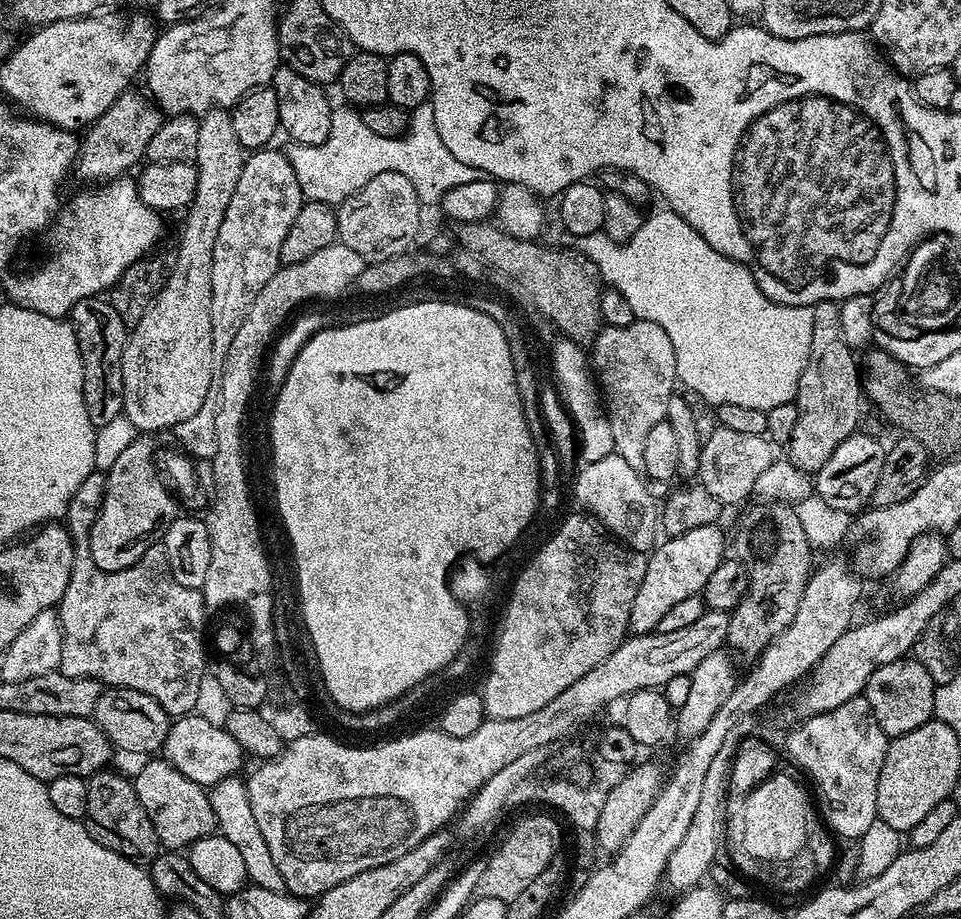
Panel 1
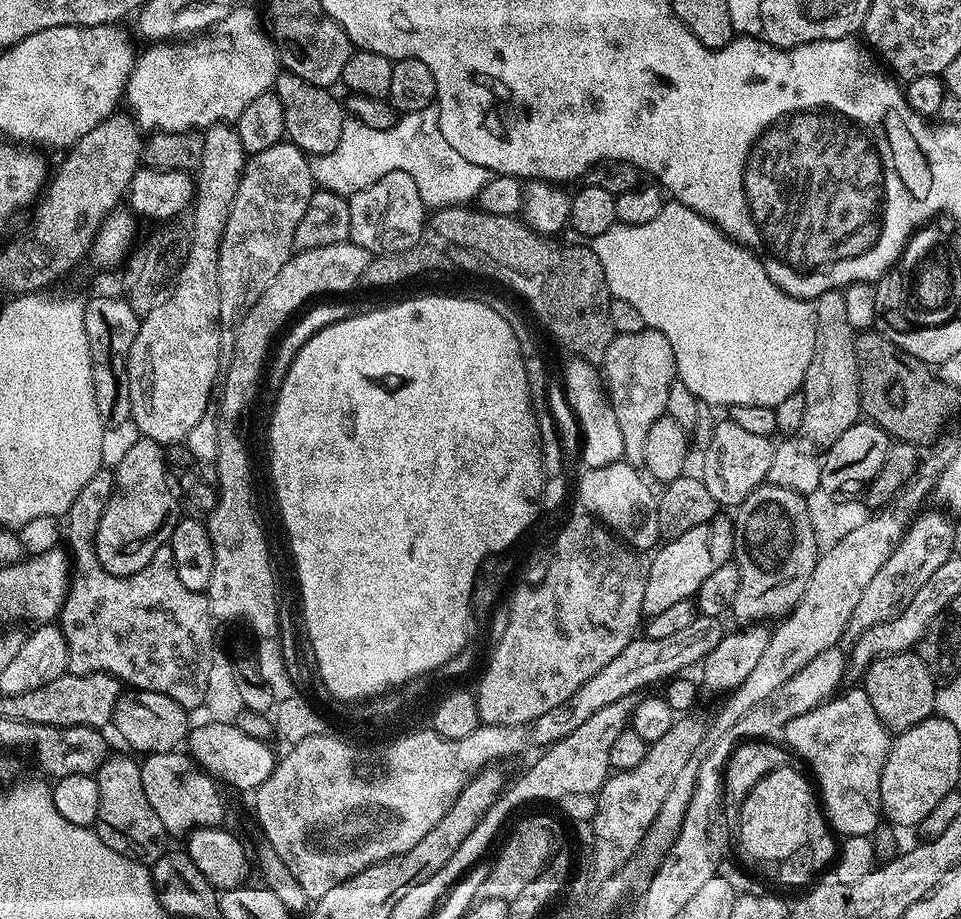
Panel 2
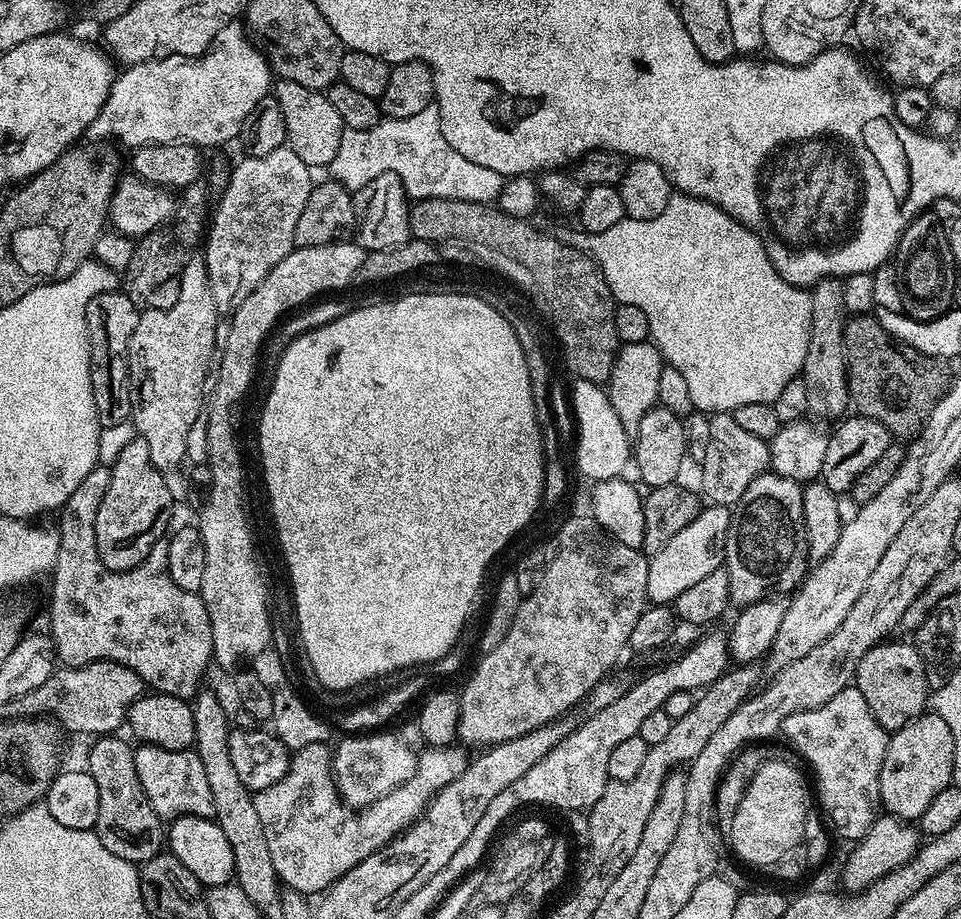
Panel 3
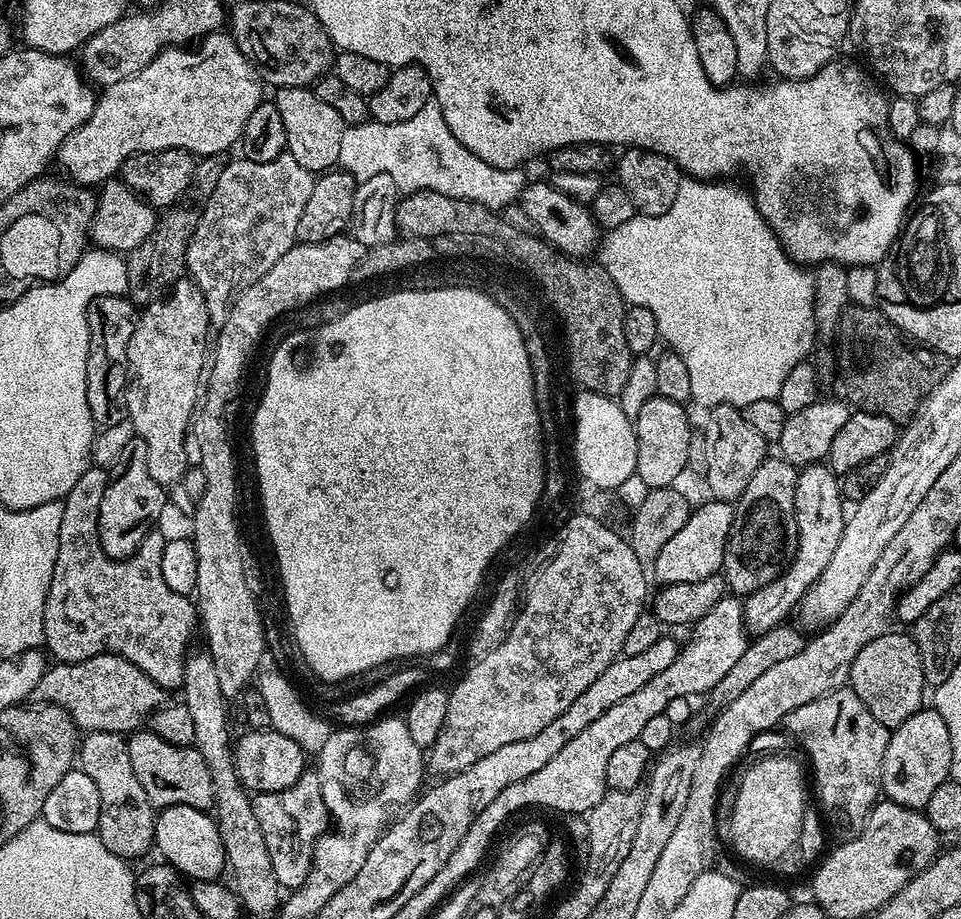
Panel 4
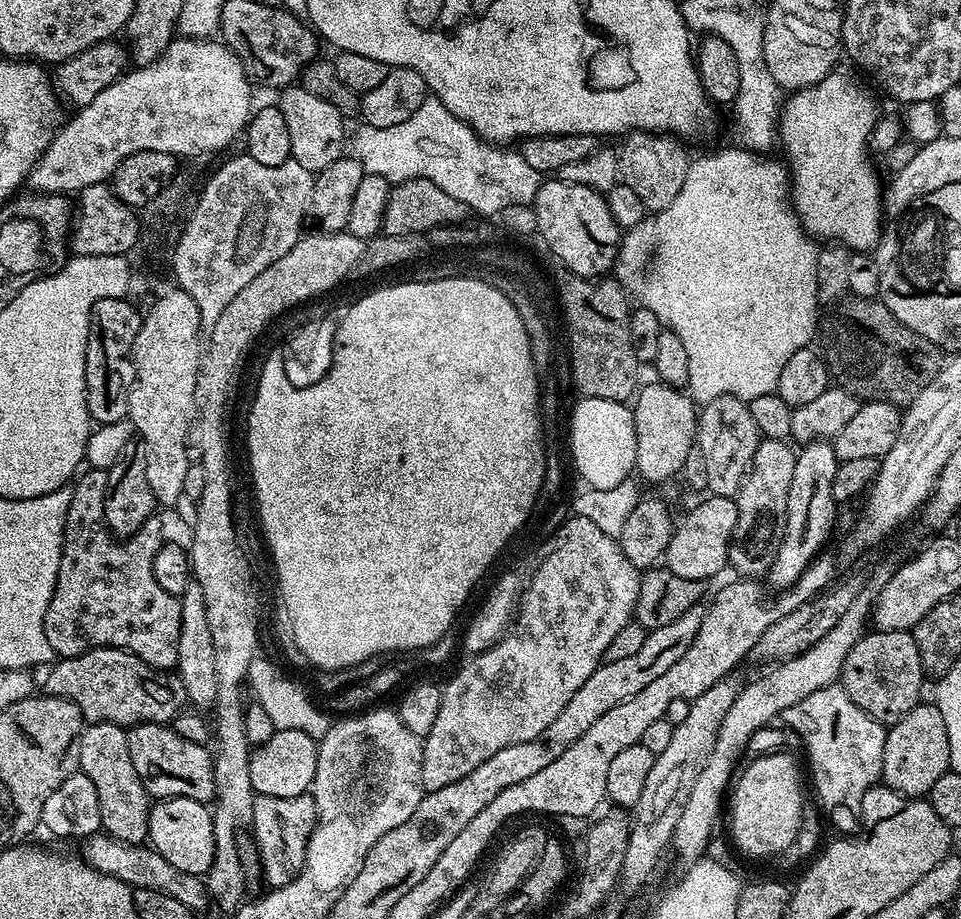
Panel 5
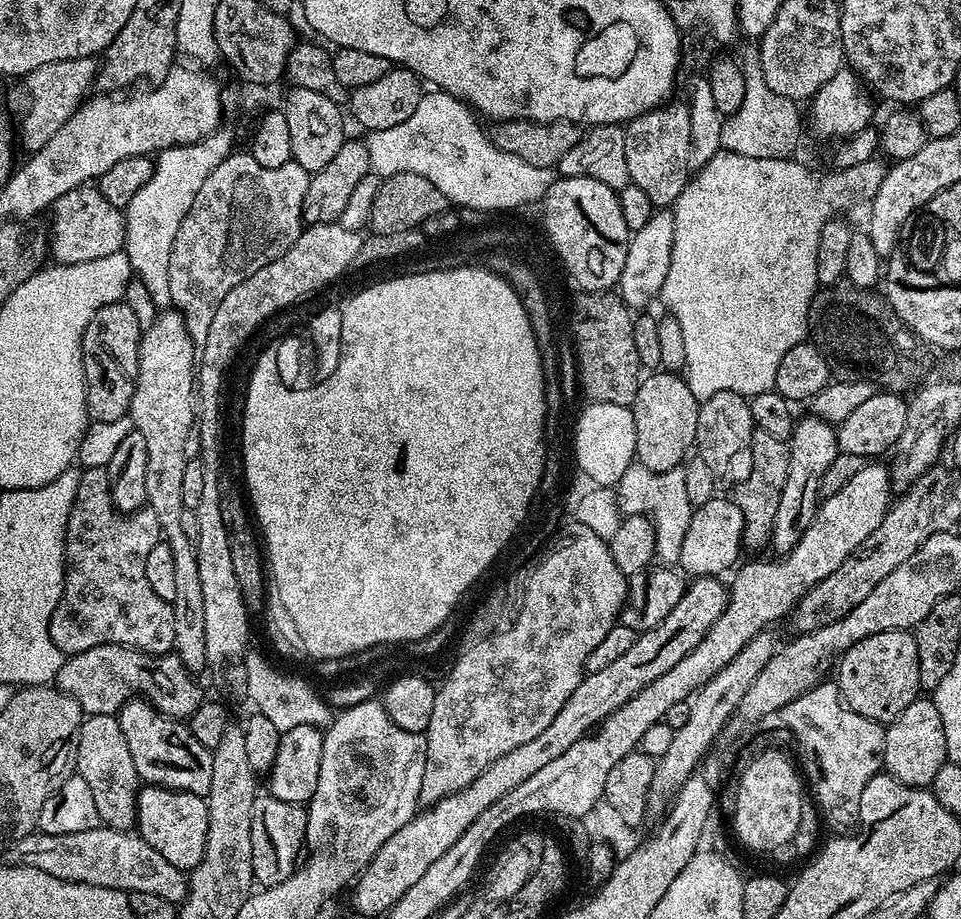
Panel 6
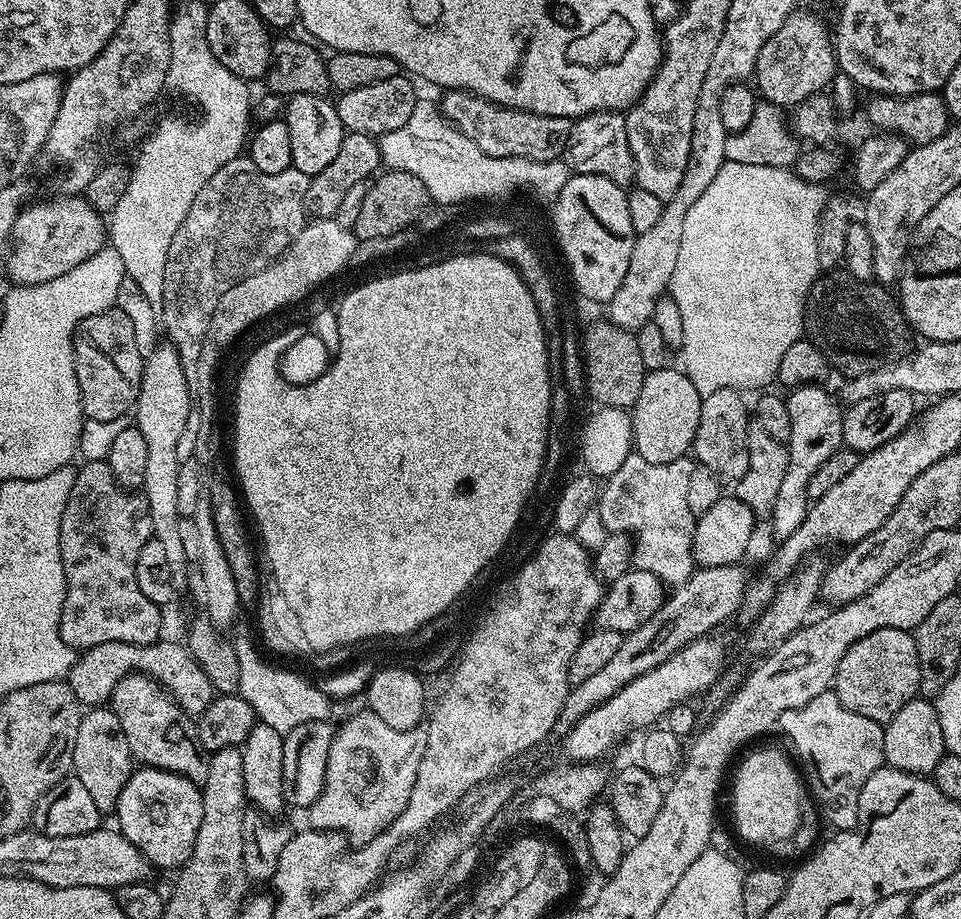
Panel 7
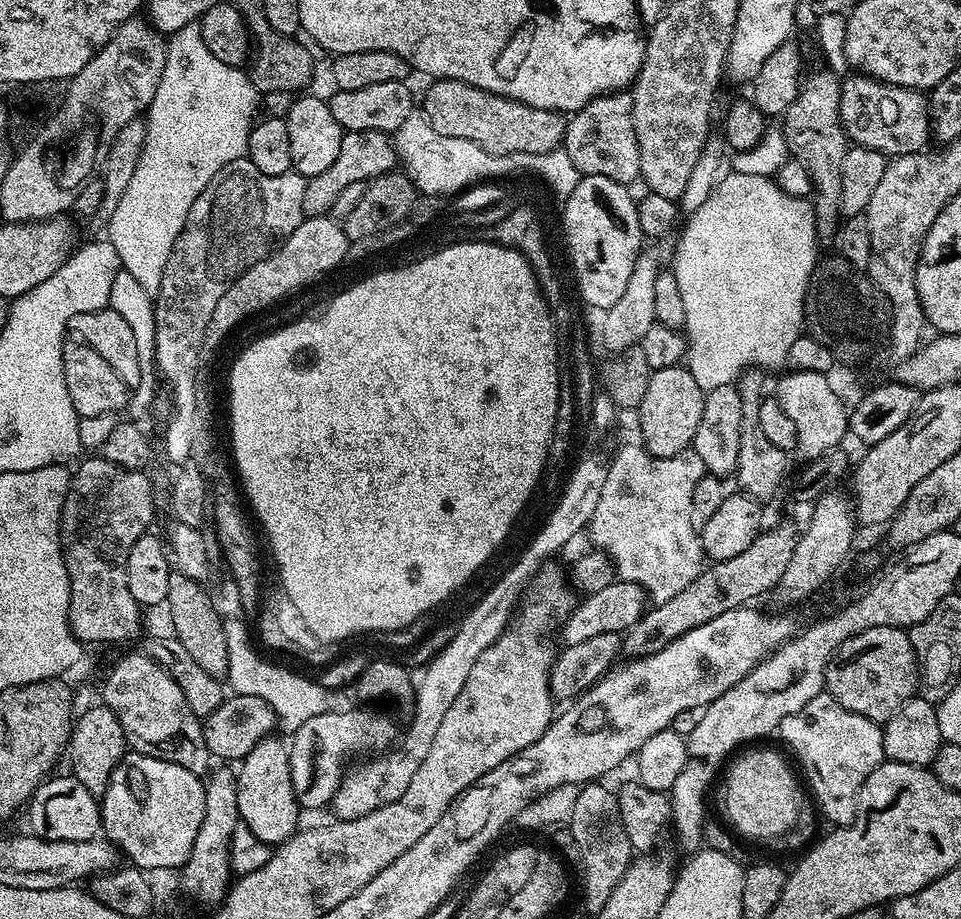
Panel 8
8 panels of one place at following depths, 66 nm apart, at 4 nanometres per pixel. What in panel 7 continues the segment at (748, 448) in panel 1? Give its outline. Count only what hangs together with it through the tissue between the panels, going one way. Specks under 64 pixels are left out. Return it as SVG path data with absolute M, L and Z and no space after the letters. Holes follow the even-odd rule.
M734 388L714 390L714 394L703 397L700 405L702 414L698 414L698 434L692 443L694 460L699 467L710 470L722 482L735 482L746 474L748 469L748 451L746 434L750 423L750 408L744 405L739 391Z

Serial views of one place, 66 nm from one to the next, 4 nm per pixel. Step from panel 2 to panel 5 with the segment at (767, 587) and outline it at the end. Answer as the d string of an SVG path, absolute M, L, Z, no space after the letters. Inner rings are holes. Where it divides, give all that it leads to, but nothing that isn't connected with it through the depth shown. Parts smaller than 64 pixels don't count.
M761 439L758 450L754 450L752 466L734 497L737 525L728 544L728 564L737 577L763 577L778 554L786 530L786 494L790 494L796 454L797 449L788 440Z

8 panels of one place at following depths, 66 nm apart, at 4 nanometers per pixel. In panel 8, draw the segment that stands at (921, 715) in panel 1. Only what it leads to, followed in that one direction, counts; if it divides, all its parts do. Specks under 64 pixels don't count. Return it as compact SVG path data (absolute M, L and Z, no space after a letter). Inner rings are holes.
M874 626L849 638L832 655L824 671L826 691L854 714L883 722L891 718L918 692L918 669L914 646L902 628Z

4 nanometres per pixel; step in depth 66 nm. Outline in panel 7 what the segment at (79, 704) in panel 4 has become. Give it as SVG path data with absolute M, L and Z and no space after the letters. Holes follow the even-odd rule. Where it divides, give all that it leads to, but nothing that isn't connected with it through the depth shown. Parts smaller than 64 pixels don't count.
M161 638L154 644L131 644L130 642L102 642L102 646L85 648L77 655L74 666L66 677L74 694L84 706L104 706L114 694L114 688L122 678L142 672L157 680L161 688L183 708L187 716L199 718L210 706L214 689L206 670L192 656L187 643Z

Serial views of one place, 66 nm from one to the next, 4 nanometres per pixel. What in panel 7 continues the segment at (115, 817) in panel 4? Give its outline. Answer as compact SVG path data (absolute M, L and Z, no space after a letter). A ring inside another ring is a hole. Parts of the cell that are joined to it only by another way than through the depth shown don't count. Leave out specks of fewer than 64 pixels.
M108 706L89 707L80 717L78 738L74 738L72 772L78 782L86 786L90 799L101 814L115 813L122 786L126 786L133 771L132 751L126 742L126 734L122 734L122 722L118 722L118 714L114 714Z

